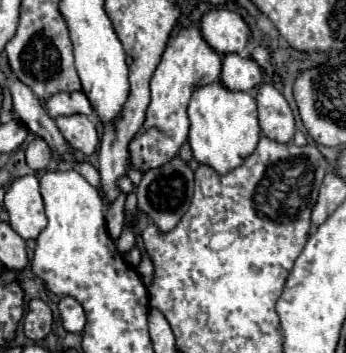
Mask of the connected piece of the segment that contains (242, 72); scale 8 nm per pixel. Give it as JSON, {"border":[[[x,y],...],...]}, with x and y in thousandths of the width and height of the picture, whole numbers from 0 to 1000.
{"border":[[[665,150],[642,173],[636,229],[647,246],[665,246],[665,258],[723,258],[757,229],[757,201],[728,167]]]}

